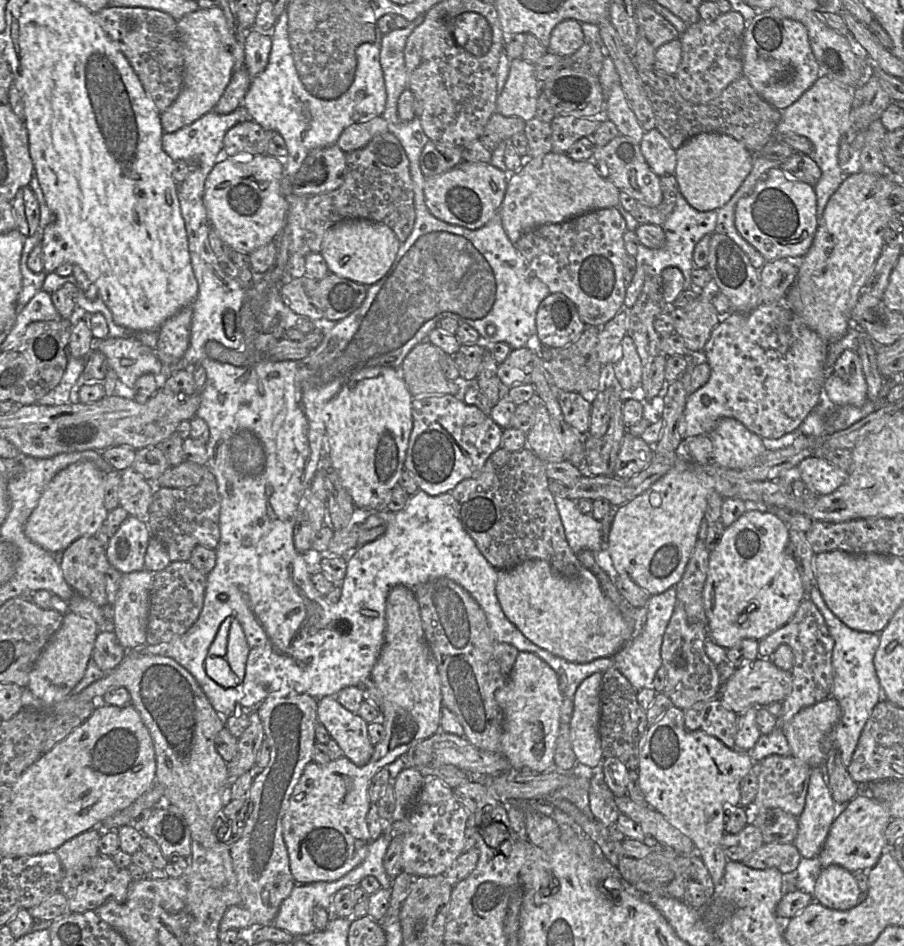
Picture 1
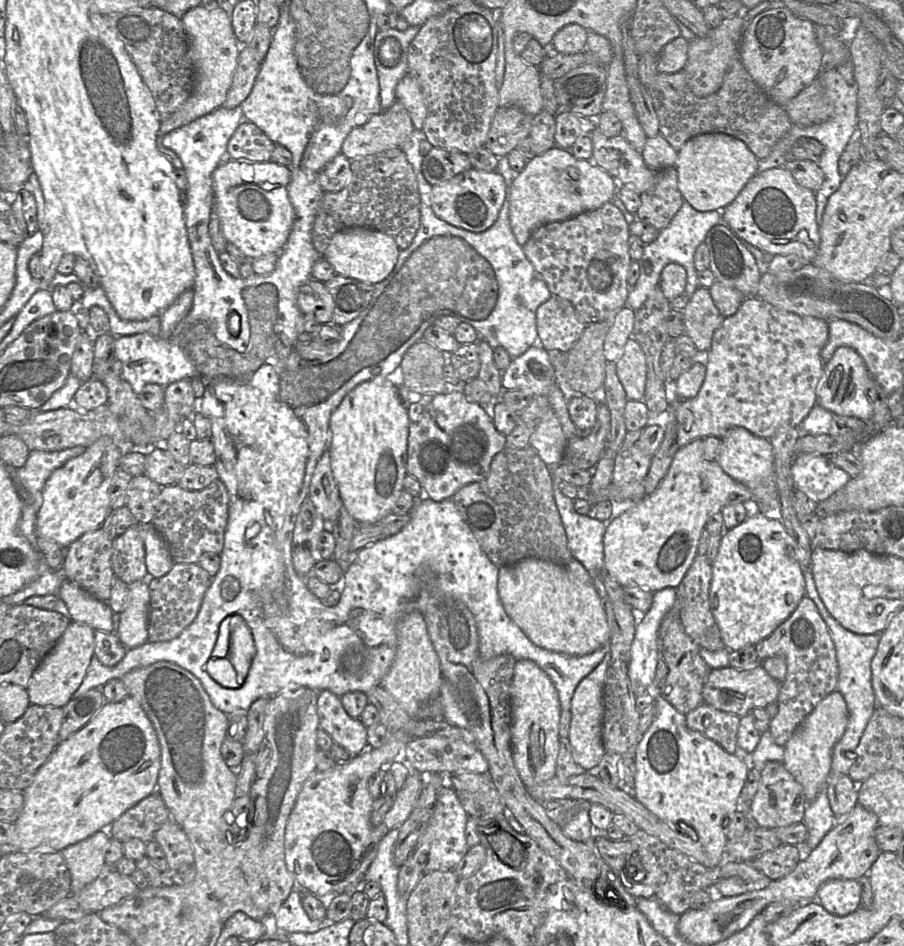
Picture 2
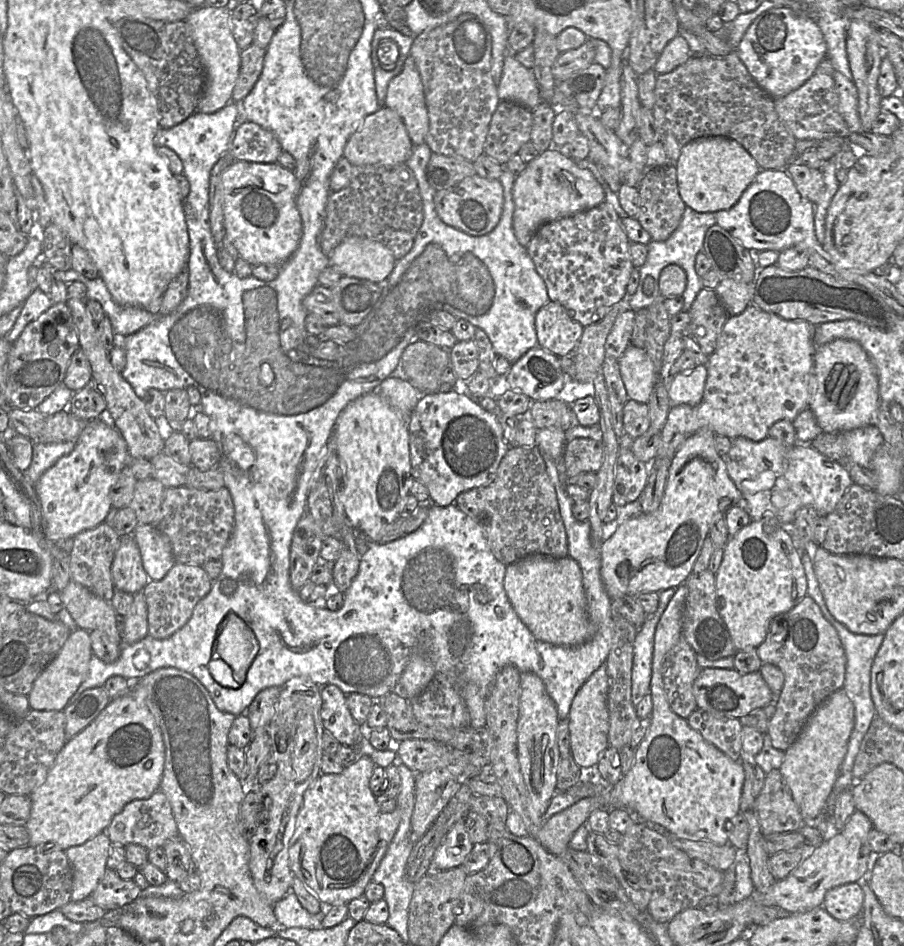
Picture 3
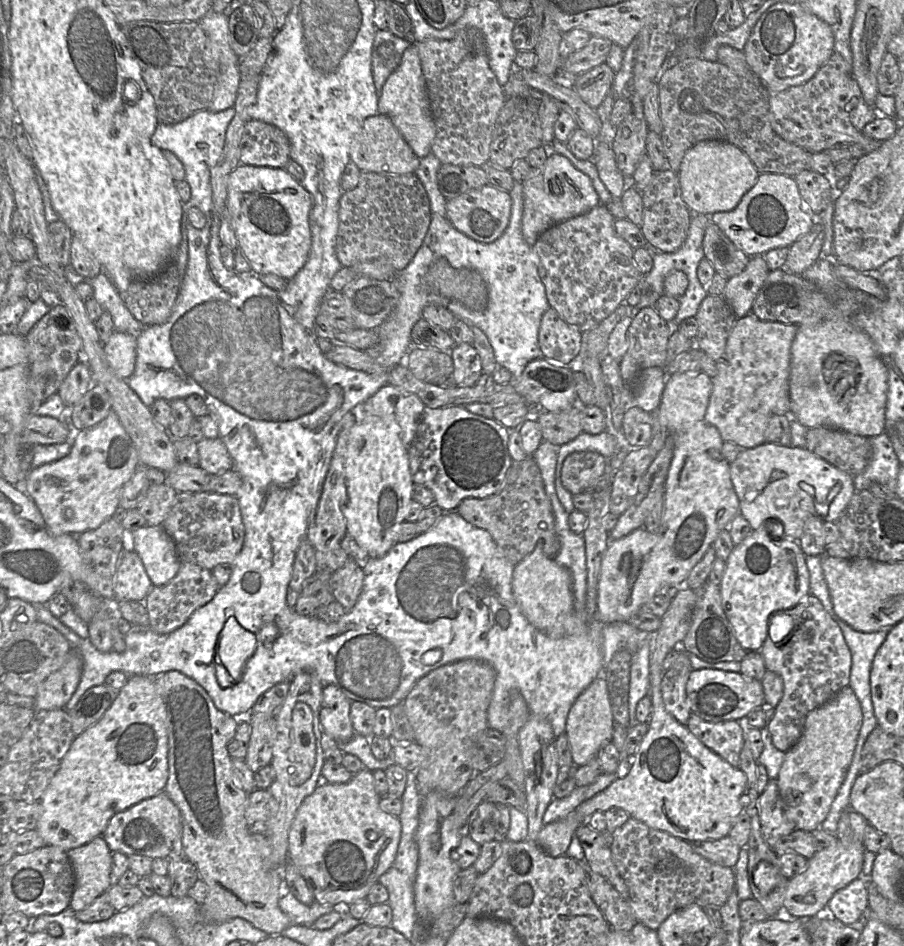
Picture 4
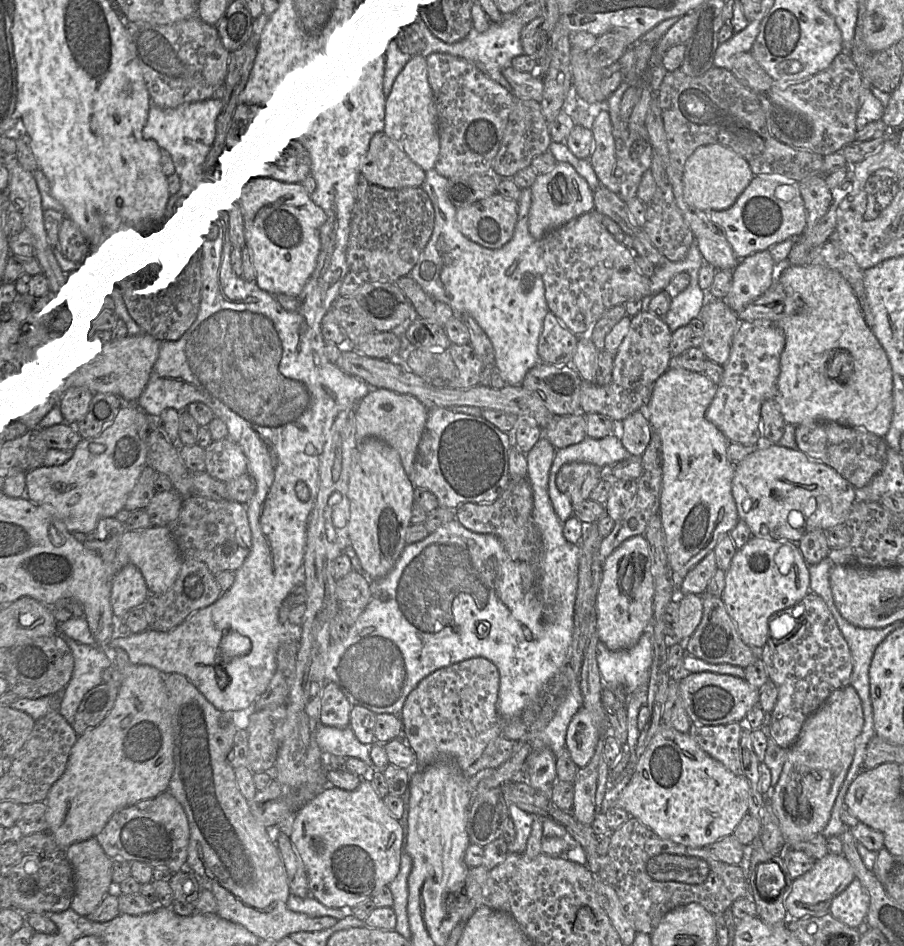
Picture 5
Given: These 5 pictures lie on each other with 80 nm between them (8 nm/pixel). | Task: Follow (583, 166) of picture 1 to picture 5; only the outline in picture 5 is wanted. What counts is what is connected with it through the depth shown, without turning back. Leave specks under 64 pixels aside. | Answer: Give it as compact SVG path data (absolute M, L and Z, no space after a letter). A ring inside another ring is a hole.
M557 162L548 172L538 174L530 189L528 229L532 237L537 240L541 240L548 232L594 209L593 190L567 162Z

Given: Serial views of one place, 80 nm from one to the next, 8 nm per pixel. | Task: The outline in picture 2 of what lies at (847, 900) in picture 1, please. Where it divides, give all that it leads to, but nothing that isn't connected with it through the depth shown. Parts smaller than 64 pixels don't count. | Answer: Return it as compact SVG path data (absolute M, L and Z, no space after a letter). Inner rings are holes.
M831 879L818 889L817 901L829 913L846 916L861 907L861 888L857 880Z

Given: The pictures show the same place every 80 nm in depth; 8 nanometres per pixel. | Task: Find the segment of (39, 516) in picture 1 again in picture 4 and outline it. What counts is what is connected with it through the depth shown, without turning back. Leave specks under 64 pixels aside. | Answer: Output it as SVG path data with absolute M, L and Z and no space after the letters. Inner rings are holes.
M112 410L93 427L74 432L71 444L68 455L30 469L22 483L22 490L36 504L54 535L78 536L112 518L119 507L122 487L140 464L132 439Z

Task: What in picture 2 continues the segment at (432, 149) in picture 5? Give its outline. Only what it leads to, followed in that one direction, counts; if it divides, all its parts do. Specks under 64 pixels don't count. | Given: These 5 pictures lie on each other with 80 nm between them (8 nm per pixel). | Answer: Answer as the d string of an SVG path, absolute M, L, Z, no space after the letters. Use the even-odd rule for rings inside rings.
M407 74L397 84L396 101L404 105L408 111L415 129L422 130L427 116L427 107L422 90L416 79Z

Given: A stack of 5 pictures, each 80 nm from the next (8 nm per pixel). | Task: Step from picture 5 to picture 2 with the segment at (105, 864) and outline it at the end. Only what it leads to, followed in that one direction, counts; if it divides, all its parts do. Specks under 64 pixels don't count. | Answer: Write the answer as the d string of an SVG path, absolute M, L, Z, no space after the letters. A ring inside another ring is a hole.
M99 830L61 851L71 876L71 894L80 891L98 877L106 863L105 852L110 839L110 834Z

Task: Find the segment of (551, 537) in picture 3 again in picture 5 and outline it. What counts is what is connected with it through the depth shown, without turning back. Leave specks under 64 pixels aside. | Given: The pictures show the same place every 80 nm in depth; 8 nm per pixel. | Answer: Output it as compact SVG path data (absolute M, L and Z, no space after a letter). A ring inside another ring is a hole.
M510 479L505 491L492 503L461 504L456 510L456 519L467 529L476 533L496 536L505 551L515 561L536 561L544 547L542 536L533 515L533 492L529 480Z

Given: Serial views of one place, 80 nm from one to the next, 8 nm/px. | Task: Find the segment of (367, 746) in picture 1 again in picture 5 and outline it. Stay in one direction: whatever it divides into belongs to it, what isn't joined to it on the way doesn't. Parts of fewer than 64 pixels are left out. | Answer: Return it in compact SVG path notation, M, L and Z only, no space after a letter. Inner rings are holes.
M327 681L321 698L321 724L337 728L349 726L352 706L339 686Z

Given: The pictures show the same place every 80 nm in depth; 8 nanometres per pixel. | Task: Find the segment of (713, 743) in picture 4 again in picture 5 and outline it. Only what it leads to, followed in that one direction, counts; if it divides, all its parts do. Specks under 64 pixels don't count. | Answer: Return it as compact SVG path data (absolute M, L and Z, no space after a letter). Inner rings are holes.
M744 721L716 726L692 724L688 733L709 756L722 763L734 775L744 776L740 754L744 727L747 727Z

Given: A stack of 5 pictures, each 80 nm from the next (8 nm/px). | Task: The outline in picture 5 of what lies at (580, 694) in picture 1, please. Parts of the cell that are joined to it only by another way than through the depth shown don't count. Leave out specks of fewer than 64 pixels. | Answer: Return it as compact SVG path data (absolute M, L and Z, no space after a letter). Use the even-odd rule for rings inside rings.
M582 706L572 717L566 733L566 748L579 768L586 767L592 759L599 737L590 713Z

